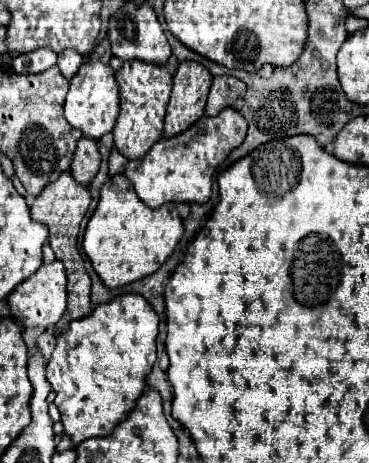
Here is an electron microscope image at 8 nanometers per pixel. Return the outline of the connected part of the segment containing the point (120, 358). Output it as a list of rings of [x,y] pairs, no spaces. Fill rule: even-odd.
[[[125,293],[113,301],[107,301],[105,305],[95,305],[89,317],[71,321],[69,329],[59,335],[55,351],[47,363],[47,381],[57,393],[55,405],[61,413],[61,423],[75,445],[89,437],[109,435],[113,427],[135,407],[135,401],[145,389],[145,377],[157,359],[157,325],[159,317],[151,303],[143,295]]]

